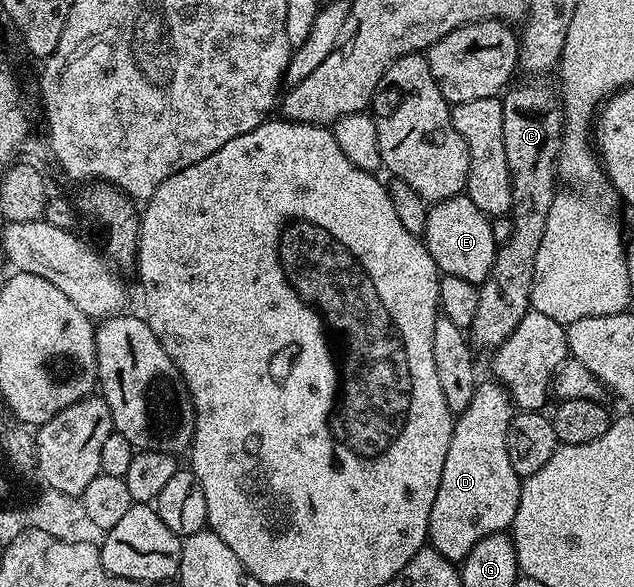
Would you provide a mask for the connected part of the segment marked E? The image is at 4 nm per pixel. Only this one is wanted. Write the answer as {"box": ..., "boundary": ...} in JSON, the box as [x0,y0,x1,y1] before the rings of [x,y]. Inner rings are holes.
{"box":[423,192,499,284],"boundary":[[[464,192],[430,205],[423,241],[442,275],[459,276],[459,280],[474,284],[484,282],[489,275],[499,245],[493,235],[490,215],[475,208],[475,204]]]}

